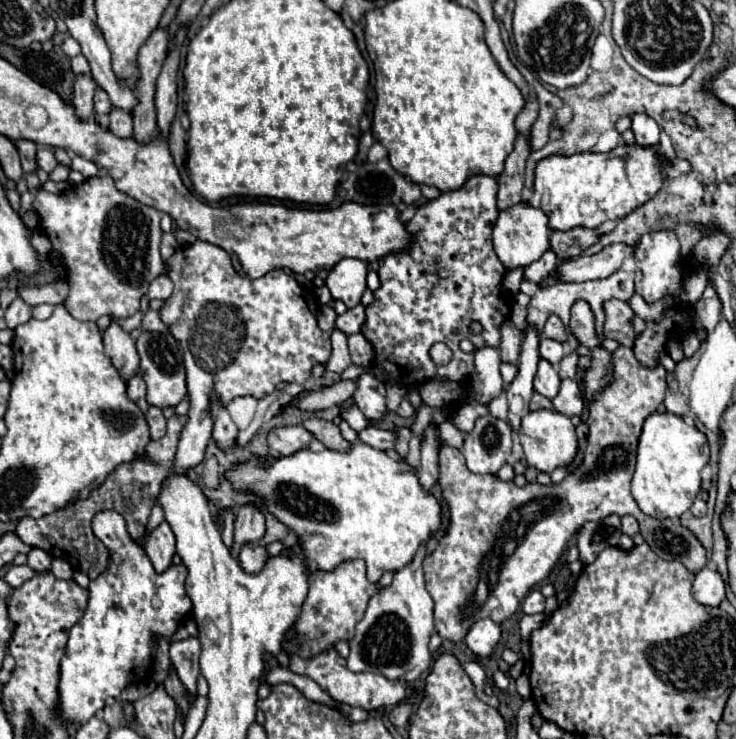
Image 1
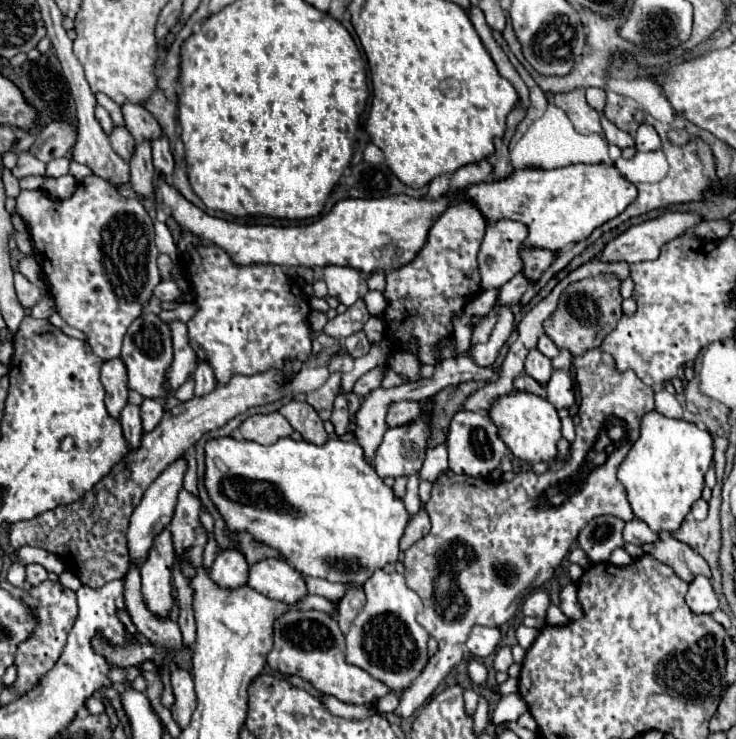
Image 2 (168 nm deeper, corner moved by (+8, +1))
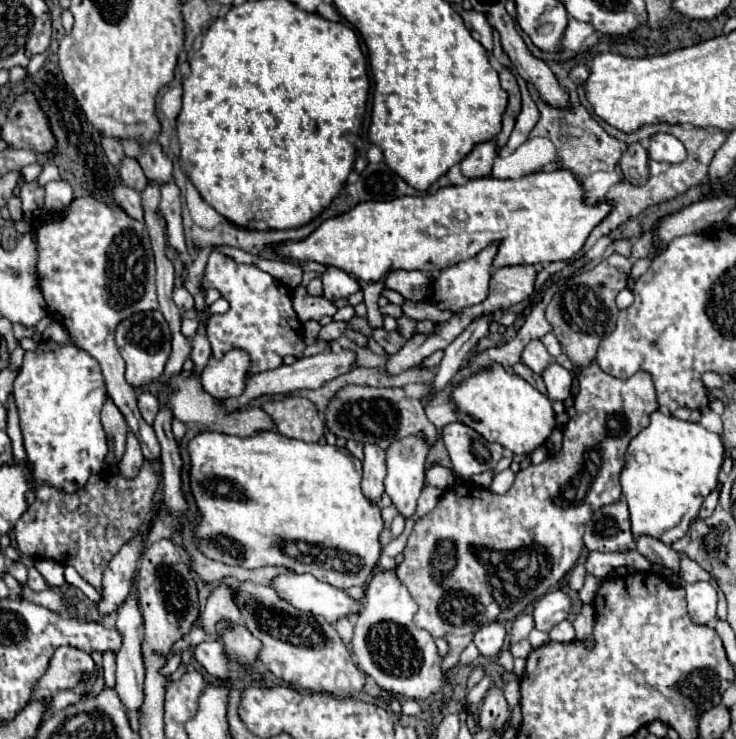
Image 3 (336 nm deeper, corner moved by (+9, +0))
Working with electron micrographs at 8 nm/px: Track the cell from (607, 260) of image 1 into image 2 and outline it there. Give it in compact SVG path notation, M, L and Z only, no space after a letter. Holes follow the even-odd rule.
M664 213L662 217L658 219L652 219L652 221L646 221L646 223L640 223L640 225L634 225L630 227L628 231L624 231L622 235L618 235L616 239L612 239L604 251L600 253L600 261L604 263L616 263L616 261L626 261L626 263L638 263L638 261L650 261L650 259L656 259L660 255L660 247L670 241L670 239L676 239L678 235L682 235L686 229L694 227L700 223L700 217L698 215L692 215L692 213Z

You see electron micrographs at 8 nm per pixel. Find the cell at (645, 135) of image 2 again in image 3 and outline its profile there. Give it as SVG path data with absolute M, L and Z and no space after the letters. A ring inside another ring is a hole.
M655 134L651 138L649 146L649 158L657 162L669 162L669 164L679 164L685 160L687 152L685 146L671 134Z

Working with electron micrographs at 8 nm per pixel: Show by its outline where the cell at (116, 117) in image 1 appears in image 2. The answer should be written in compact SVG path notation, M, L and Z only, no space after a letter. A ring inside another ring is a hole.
M114 125L110 133L110 145L124 161L128 161L134 153L134 137L130 135L130 131L126 131L124 125Z

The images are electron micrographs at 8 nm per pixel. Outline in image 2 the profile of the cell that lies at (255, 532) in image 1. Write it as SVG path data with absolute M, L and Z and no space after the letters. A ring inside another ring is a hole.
M238 547L222 549L212 565L210 577L224 589L240 587L248 581L248 563Z

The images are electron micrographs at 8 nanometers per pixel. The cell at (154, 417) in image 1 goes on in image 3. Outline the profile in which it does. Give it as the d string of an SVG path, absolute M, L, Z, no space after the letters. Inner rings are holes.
M143 392L143 394L137 398L137 402L139 402L139 410L141 410L143 420L145 420L147 424L153 424L155 416L157 416L157 412L159 412L159 400L157 400L157 396L153 396L151 392Z

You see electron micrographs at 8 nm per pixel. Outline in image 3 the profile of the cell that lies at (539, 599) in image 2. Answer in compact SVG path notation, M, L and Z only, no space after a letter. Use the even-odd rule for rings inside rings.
M563 590L549 592L543 598L539 598L535 604L535 610L533 610L535 628L541 632L549 632L555 624L565 620L571 610L573 610L573 600L569 598L567 592Z

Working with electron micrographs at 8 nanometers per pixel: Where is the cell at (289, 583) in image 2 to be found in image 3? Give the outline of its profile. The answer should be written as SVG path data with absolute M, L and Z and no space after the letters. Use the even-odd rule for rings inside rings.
M283 574L271 586L295 608L321 614L329 624L337 624L345 616L355 616L359 610L355 598L347 596L341 588L319 582L311 574Z

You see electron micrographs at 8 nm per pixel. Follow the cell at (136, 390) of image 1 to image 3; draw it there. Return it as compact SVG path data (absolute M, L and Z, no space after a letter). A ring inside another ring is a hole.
M129 432L127 434L127 450L125 450L123 460L119 462L119 474L125 476L125 478L133 478L141 470L141 464L143 464L141 446L139 446L137 438Z

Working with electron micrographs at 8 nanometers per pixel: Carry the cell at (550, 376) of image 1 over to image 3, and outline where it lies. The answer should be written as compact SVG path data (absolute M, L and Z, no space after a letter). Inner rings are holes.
M529 340L529 344L523 350L521 362L527 364L535 374L541 374L551 364L551 356L541 344L541 340Z

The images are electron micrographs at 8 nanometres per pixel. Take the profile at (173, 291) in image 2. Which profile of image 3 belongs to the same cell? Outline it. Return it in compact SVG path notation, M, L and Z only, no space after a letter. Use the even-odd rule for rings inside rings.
M175 288L173 300L175 300L175 304L177 304L177 308L179 308L181 312L195 308L195 300L193 300L193 296L191 296L185 288Z

